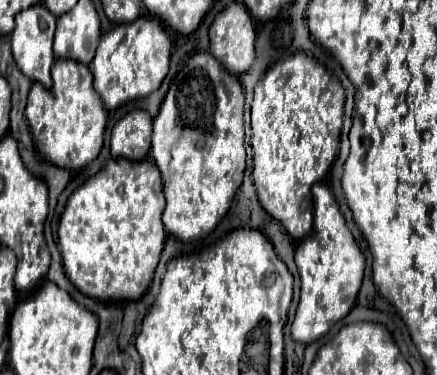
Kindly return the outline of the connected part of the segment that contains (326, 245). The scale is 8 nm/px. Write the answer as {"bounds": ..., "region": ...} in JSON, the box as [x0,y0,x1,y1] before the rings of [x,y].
{"bounds":[292,182,364,344],"region":[[[318,182],[312,192],[314,226],[312,232],[298,244],[294,254],[294,262],[302,278],[302,294],[292,322],[292,338],[304,344],[322,338],[338,320],[342,320],[352,310],[364,276],[364,256],[350,228],[346,226],[344,214],[340,212],[332,190],[324,182]]]}

